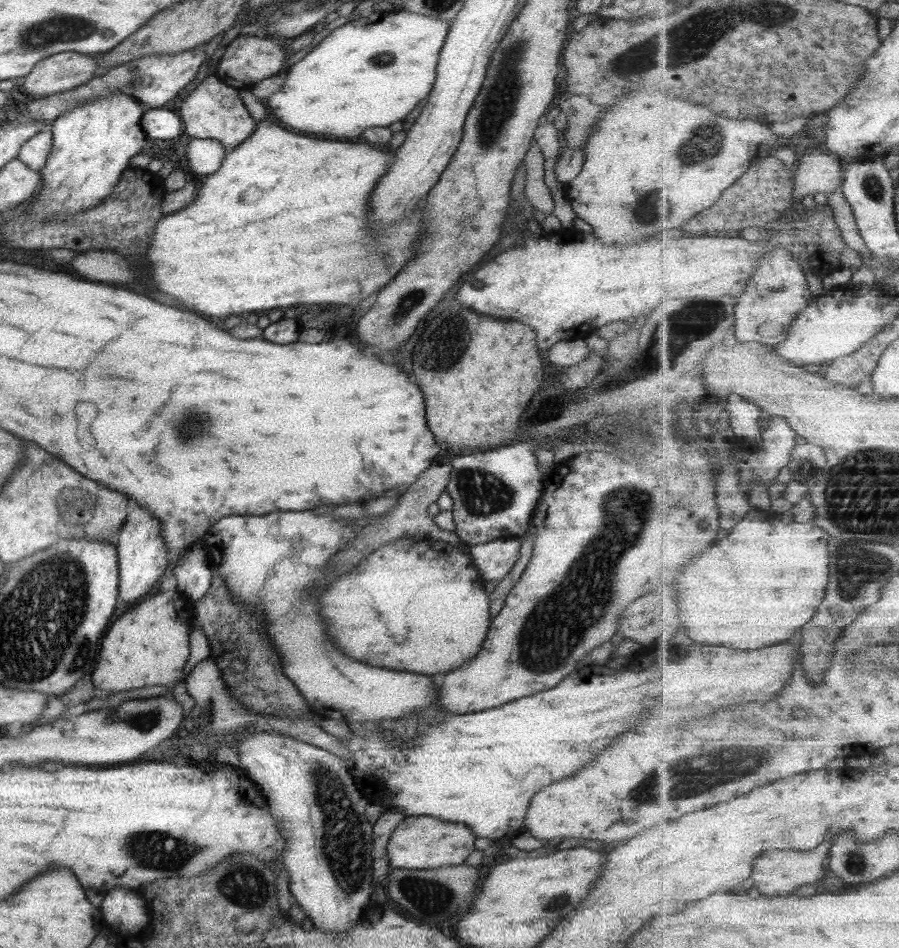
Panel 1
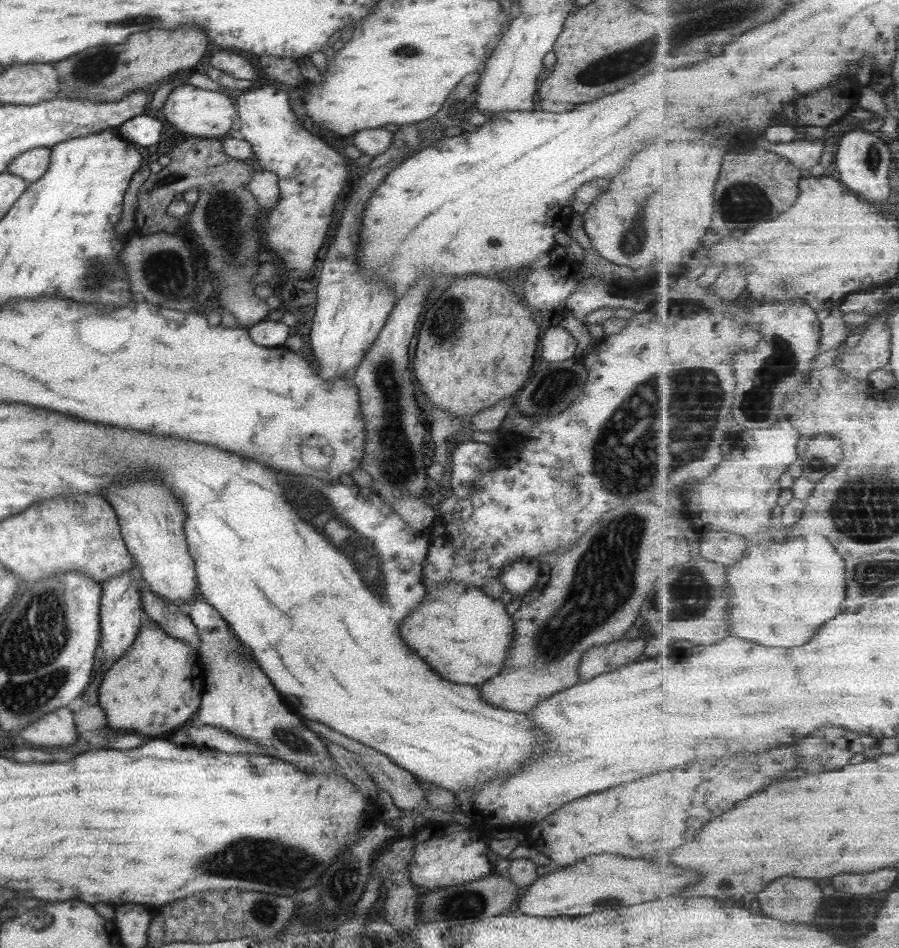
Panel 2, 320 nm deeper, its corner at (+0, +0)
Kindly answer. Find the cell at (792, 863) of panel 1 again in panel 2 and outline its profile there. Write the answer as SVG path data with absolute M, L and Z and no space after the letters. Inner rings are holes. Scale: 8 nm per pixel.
M779 878L767 890L762 890L758 900L765 914L784 922L813 922L815 908L823 900L821 888L809 878ZM771 908L785 908L773 911Z

